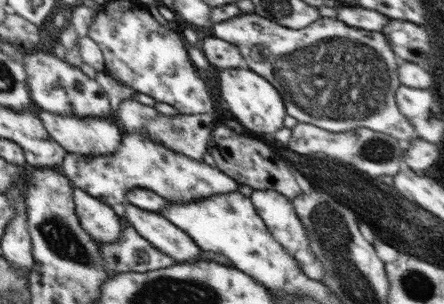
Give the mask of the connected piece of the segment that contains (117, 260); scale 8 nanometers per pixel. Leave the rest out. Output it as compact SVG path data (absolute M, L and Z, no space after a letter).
M123 216L120 220L121 237L118 237L113 244L100 243L100 253L106 271L115 274L145 273L175 264L172 257L159 253L159 249L155 249L149 241L139 237L139 233Z

